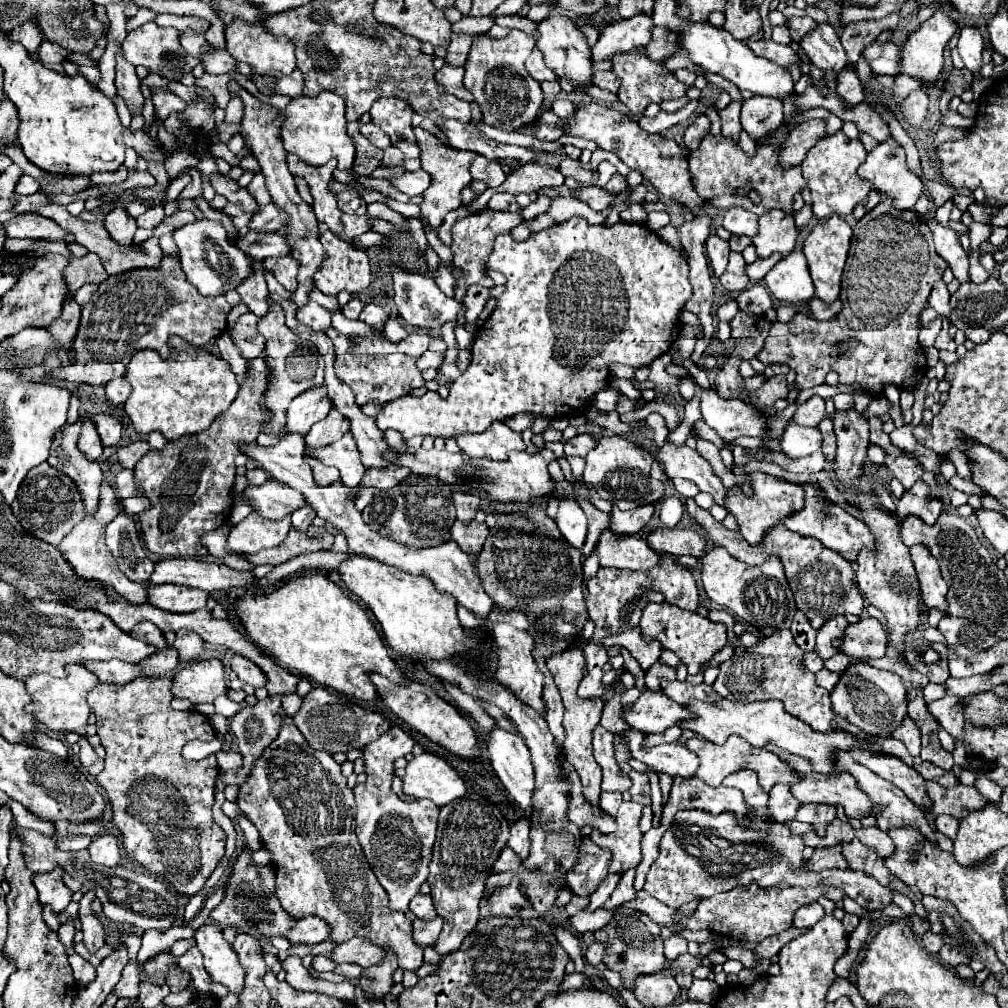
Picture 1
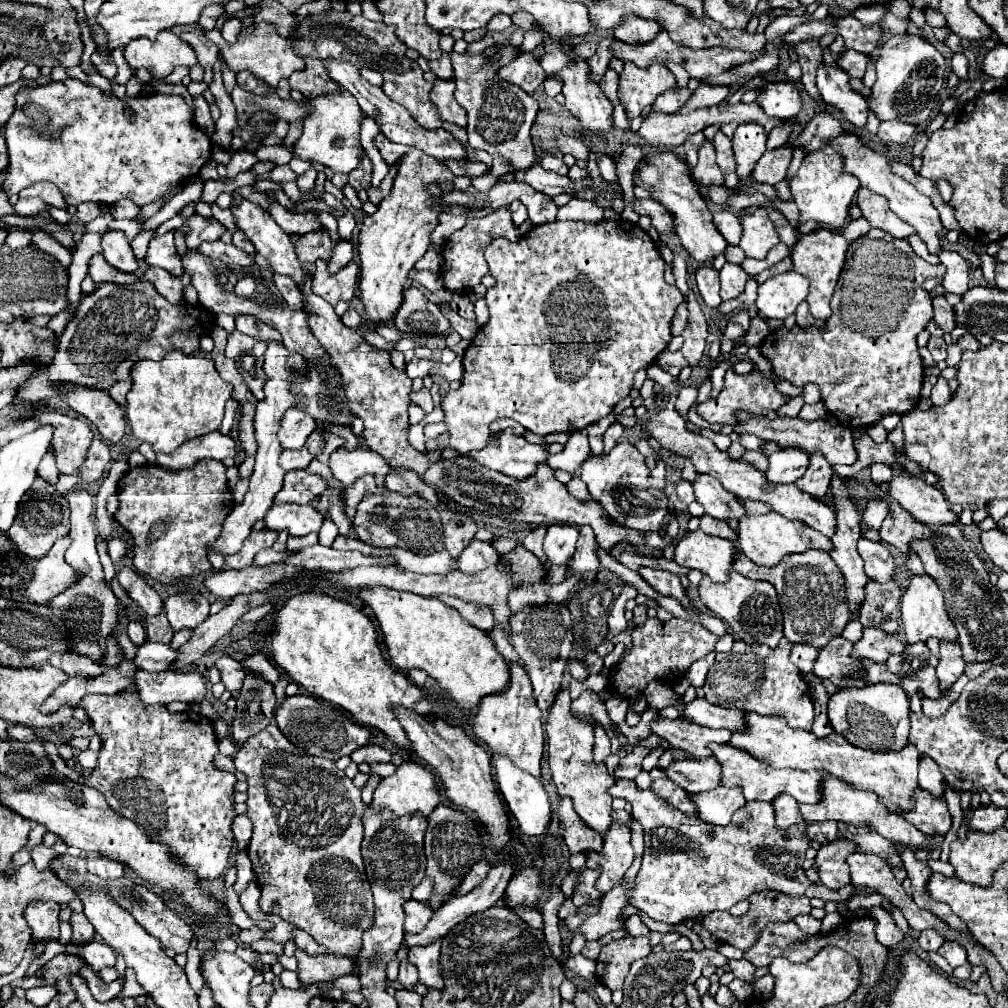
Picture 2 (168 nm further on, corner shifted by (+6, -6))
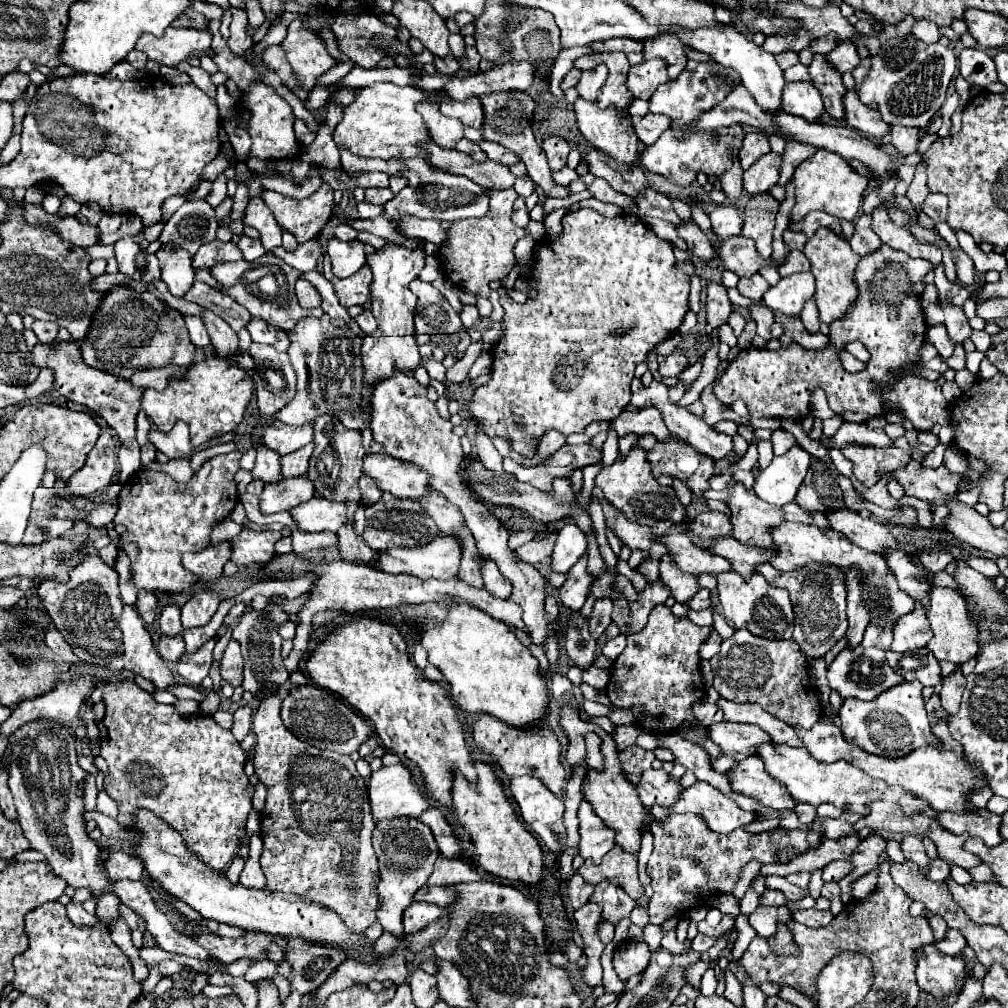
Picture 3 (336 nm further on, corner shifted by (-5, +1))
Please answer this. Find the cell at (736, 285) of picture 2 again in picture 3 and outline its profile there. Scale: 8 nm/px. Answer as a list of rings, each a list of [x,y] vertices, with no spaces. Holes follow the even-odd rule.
[[[755,275],[755,277],[749,277],[749,279],[741,277],[737,289],[739,289],[739,293],[741,293],[743,297],[749,297],[749,299],[755,299],[755,301],[757,301],[757,299],[761,299],[763,293],[769,289],[769,283],[767,283],[761,275]]]

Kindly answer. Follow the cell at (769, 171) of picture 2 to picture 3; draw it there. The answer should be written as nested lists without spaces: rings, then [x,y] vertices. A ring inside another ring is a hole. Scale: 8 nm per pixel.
[[[767,153],[751,169],[743,173],[743,189],[751,195],[767,193],[779,179],[779,161],[781,155]]]

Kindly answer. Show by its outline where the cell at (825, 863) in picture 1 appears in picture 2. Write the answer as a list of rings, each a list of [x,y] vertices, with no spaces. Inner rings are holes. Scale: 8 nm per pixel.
[[[834,840],[828,844],[822,844],[816,852],[814,864],[818,866],[820,882],[828,888],[842,888],[850,884],[850,870],[846,864],[848,852],[856,852],[856,844],[850,840]]]

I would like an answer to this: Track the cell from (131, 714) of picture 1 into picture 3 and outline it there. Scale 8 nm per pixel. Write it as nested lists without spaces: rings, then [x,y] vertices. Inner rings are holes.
[[[133,679],[107,683],[101,681],[97,687],[103,691],[105,717],[103,725],[107,727],[107,745],[101,749],[101,757],[109,765],[109,775],[105,777],[105,791],[119,805],[117,821],[121,827],[133,823],[133,813],[137,809],[149,809],[169,827],[173,827],[185,841],[187,849],[197,855],[213,871],[223,871],[231,863],[245,837],[245,821],[251,811],[253,787],[249,785],[247,775],[243,773],[247,755],[235,741],[233,733],[221,729],[213,717],[181,717],[173,705],[161,705],[143,691]]]

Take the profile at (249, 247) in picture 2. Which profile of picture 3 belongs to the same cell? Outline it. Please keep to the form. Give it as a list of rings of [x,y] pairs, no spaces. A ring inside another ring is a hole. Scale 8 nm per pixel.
[[[241,237],[241,241],[237,243],[237,247],[241,249],[241,253],[243,253],[243,259],[245,259],[245,261],[255,261],[255,259],[259,259],[259,257],[265,253],[265,249],[263,249],[263,245],[261,245],[261,241],[259,241],[259,239]]]

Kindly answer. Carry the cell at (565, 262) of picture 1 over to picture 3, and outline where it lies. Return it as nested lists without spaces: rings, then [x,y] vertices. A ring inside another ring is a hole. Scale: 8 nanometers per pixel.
[[[579,209],[579,211],[571,211],[563,215],[563,235],[561,237],[549,237],[545,235],[537,249],[535,249],[535,267],[531,277],[517,281],[517,289],[523,289],[525,293],[529,293],[527,287],[535,287],[535,299],[527,299],[525,305],[519,305],[515,301],[511,301],[511,297],[501,297],[501,305],[505,309],[505,333],[501,337],[501,341],[493,347],[493,369],[491,369],[491,381],[487,385],[481,385],[475,389],[471,401],[469,401],[469,413],[471,419],[475,423],[479,423],[483,427],[483,431],[489,437],[501,437],[507,439],[511,443],[511,449],[517,451],[519,455],[525,457],[533,457],[537,453],[537,445],[541,441],[541,437],[549,431],[555,429],[559,433],[563,433],[565,437],[569,437],[571,433],[583,433],[587,425],[591,425],[593,421],[613,421],[615,417],[619,417],[619,413],[625,409],[625,405],[629,403],[631,397],[631,377],[635,377],[635,367],[639,363],[645,361],[647,353],[653,351],[663,339],[667,339],[669,335],[675,333],[675,329],[683,323],[687,309],[687,297],[689,297],[689,275],[685,275],[683,271],[675,269],[675,255],[673,255],[673,245],[667,241],[661,241],[653,231],[649,231],[635,215],[629,213],[621,213],[613,219],[607,219],[599,213],[595,213],[593,209]],[[615,325],[627,325],[627,329],[631,329],[631,333],[627,333],[627,337],[611,337],[611,329],[615,329]],[[515,417],[523,419],[523,425],[515,423]]]

